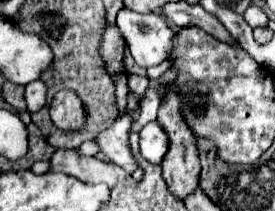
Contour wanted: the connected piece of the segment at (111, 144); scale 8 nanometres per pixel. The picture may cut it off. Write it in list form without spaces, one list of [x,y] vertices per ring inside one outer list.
[[[118,112],[114,122],[108,124],[108,128],[104,128],[94,142],[98,144],[100,152],[114,164],[118,164],[120,168],[124,168],[126,172],[134,172],[138,168],[138,164],[134,162],[130,148],[128,148],[128,130],[130,130],[132,118],[128,118],[126,112]]]

